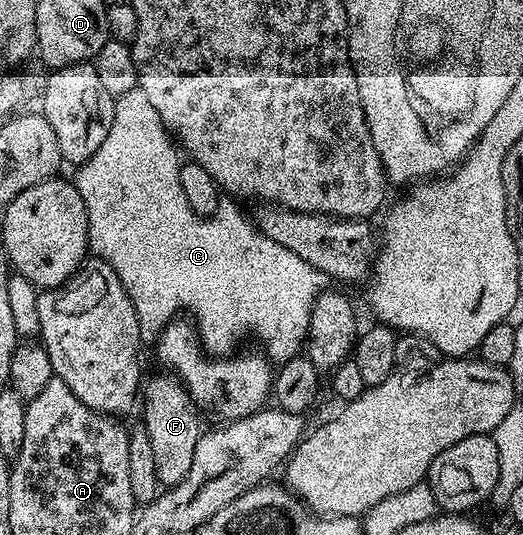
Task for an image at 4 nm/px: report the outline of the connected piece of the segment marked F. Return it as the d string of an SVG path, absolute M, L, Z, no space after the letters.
M175 375L168 377L152 377L143 382L142 405L144 401L144 418L142 424L150 435L150 444L154 450L154 463L158 467L158 479L161 486L171 487L182 483L190 471L190 463L194 460L194 447L198 447L198 439L202 432L200 426L201 410L188 393L184 382Z

